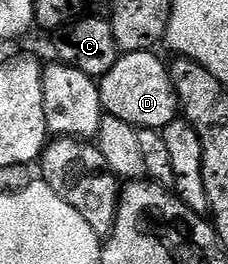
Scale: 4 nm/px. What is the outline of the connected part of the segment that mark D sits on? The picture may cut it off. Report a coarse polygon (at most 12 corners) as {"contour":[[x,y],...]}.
{"contour":[[156,51],[118,55],[100,77],[104,115],[132,128],[178,119]]}

